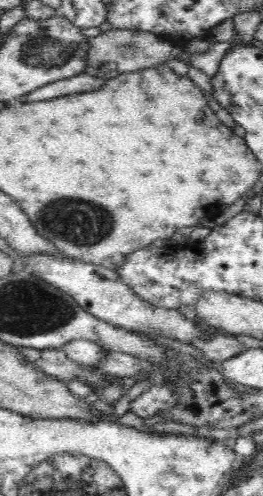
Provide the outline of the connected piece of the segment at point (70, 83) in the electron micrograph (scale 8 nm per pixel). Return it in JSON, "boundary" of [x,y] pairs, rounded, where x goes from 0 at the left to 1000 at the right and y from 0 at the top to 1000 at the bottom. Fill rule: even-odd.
{"boundary":[[[327,145],[278,153],[274,157],[247,157],[232,163],[190,167],[186,171],[156,173],[133,183],[99,188],[68,196],[84,208],[118,208],[129,204],[183,202],[213,198],[213,194],[243,194],[243,190],[289,190],[300,185],[327,185],[350,179],[380,177],[399,167],[388,157],[365,157]]]}

